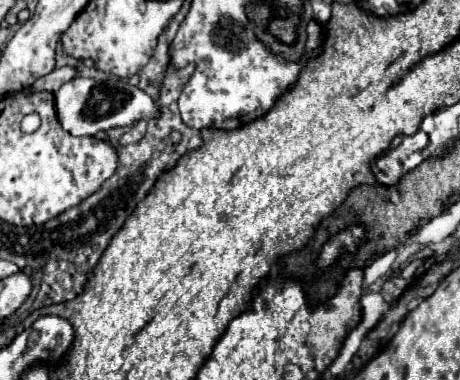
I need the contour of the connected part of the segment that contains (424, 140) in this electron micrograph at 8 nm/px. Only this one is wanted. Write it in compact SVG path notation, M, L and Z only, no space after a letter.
M418 130L418 132L412 134L412 136L398 136L396 142L402 142L402 148L422 150L422 148L428 146L428 136L426 136L422 130Z

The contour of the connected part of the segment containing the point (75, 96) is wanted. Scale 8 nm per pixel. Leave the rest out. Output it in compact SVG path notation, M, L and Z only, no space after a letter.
M74 78L60 86L60 90L54 94L56 98L56 112L58 120L64 126L66 132L72 136L94 136L98 132L110 130L114 126L130 126L136 120L158 120L160 118L160 106L156 100L152 100L146 92L140 88L120 80L90 80L90 78Z

